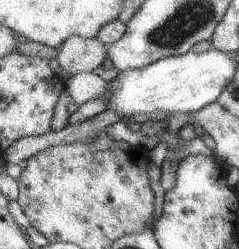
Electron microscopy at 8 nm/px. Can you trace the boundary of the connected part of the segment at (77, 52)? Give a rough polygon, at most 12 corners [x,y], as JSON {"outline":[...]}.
{"outline":[[97,38],[65,40],[59,66],[73,76],[99,70],[109,46]]}

